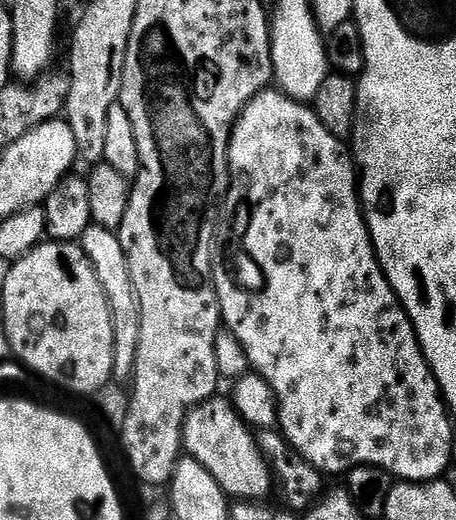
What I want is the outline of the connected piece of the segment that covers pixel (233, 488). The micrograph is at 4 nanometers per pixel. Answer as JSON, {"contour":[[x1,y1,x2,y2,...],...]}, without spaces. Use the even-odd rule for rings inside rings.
{"contour":[[216,394,204,404,198,404,185,418,183,447,186,455,191,456,197,462,201,462,201,466,205,466,205,470,209,470,209,474,213,474,213,478,217,478,217,486,221,486,221,490,232,501,266,501,268,499,266,496,273,492,273,477,269,462,261,454,256,433,235,413,235,406,230,399,223,397,222,400,221,397,222,395]]}

